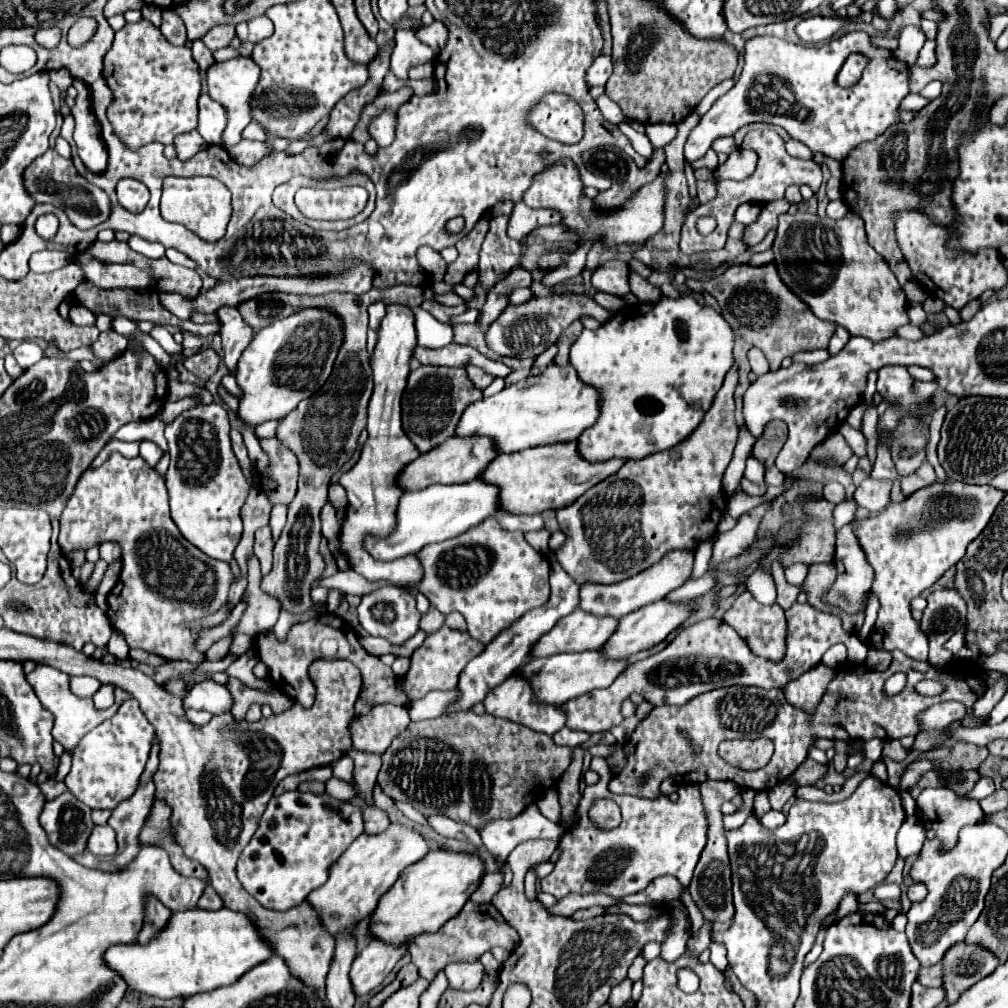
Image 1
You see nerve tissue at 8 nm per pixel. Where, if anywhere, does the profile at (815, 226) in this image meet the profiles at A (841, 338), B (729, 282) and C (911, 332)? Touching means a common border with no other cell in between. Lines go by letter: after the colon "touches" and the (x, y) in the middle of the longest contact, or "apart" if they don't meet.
A: touches (845, 329)
B: touches (800, 298)
C: touches (899, 327)

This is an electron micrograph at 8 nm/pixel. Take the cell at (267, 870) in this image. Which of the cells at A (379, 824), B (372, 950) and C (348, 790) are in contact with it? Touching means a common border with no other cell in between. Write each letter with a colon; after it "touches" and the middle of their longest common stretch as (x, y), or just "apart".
A: touches (363, 820)
B: apart
C: touches (335, 797)

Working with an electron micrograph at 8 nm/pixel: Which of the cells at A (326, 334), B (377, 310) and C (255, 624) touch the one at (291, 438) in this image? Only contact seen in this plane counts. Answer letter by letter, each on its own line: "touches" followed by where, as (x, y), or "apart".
A: touches (336, 356)
B: touches (368, 313)
C: touches (269, 594)

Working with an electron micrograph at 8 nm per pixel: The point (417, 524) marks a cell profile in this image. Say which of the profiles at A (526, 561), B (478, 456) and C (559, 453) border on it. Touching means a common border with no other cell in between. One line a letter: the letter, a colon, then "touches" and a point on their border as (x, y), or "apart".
A: touches (457, 535)
B: touches (442, 483)
C: touches (497, 486)

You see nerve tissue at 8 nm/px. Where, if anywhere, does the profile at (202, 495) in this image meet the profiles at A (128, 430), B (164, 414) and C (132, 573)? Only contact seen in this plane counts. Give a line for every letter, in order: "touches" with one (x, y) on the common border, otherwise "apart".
A: touches (165, 438)
B: touches (182, 412)
C: touches (181, 532)

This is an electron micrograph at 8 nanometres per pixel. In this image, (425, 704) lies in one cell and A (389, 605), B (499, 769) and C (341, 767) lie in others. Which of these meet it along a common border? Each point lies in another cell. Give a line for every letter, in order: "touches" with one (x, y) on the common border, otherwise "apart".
A: apart
B: touches (428, 718)
C: apart

